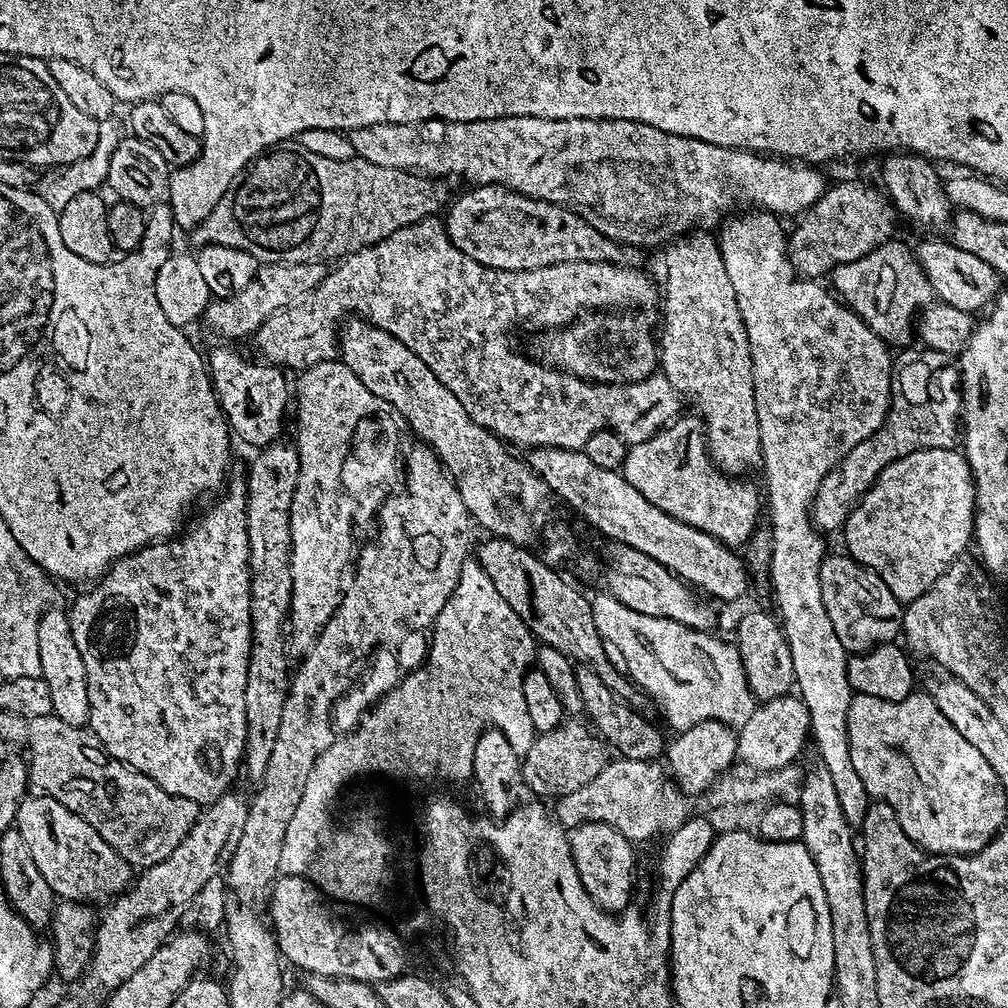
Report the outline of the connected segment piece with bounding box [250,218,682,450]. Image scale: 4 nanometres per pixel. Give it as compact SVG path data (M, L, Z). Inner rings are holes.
M436 218L419 220L402 230L394 230L377 244L349 252L335 265L337 268L333 272L331 269L325 275L324 281L313 292L270 314L270 318L266 318L252 333L250 343L264 355L261 357L267 363L284 370L303 370L337 355L338 336L335 331L332 333L332 323L340 319L343 321L351 314L386 330L386 334L394 334L398 342L410 346L410 350L414 350L414 354L426 362L438 382L442 382L442 386L446 386L446 390L450 390L450 394L454 394L454 398L466 406L466 414L470 414L478 426L509 445L521 444L524 450L583 450L595 432L605 430L618 434L625 444L631 446L646 442L655 432L677 419L682 397L663 374L653 374L633 384L592 384L569 372L540 362L535 364L512 352L508 345L508 328L520 328L523 324L555 330L571 324L585 310L620 310L625 306L644 310L640 308L646 307L658 296L657 289L656 292L652 289L652 280L647 276L647 271L621 268L618 264L606 262L558 262L538 270L503 272L482 266L474 262L474 258L462 254L462 250L458 250L449 239L445 225L438 221Z

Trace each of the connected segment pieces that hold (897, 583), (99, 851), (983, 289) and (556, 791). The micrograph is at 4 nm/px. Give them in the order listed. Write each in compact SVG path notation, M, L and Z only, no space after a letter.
M927 448L926 450L918 450L914 454L906 454L902 458L898 458L890 466L886 466L886 470L882 470L882 474L872 483L872 489L863 496L856 507L848 514L848 521L844 523L842 529L842 537L844 536L844 544L847 555L860 563L864 568L869 568L874 574L878 574L878 578L882 578L882 582L893 592L896 599L901 602L917 600L923 592L930 590L930 586L934 586L934 582L943 574L947 568L954 563L957 558L963 557L964 547L969 547L972 540L972 520L976 516L976 493L974 489L974 481L968 467L968 461L964 459L959 451L952 448Z
M28 794L22 798L19 808L16 810L14 827L19 830L23 842L26 843L35 868L41 871L43 878L50 883L52 892L59 899L69 903L87 903L88 901L84 897L84 888L88 888L88 884L84 884L84 880L92 880L92 876L96 876L96 880L100 880L100 889L96 891L95 901L102 902L101 904L107 903L131 885L134 876L132 866L117 851L114 851L88 822L80 815L66 809L66 806L62 806L56 799L43 794L32 795L36 796Z
M947 239L924 240L914 248L914 255L921 272L928 279L933 297L939 303L949 304L950 307L957 307L958 310L971 314L978 313L980 307L983 309L993 303L992 295L1002 284L1001 276L989 264L982 262L982 258L959 249Z
M572 718L567 722L551 728L549 732L541 732L536 741L526 750L522 758L524 766L524 782L533 797L552 796L559 798L566 794L574 794L584 786L594 782L602 774L605 764L609 763L610 752L603 739L587 723L579 724L579 719Z

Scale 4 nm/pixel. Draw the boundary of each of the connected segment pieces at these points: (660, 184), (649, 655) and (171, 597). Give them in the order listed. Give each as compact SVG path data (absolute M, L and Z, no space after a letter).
M529 116L486 118L474 122L430 119L419 120L416 124L370 124L353 128L350 140L353 153L361 160L374 162L374 166L414 172L425 178L457 176L468 186L500 184L535 200L569 208L606 238L645 250L651 250L655 244L667 245L673 238L693 230L715 229L725 219L724 212L733 211L731 208L736 200L780 218L799 217L826 187L820 173L823 171L742 148L714 146L710 142L670 134L629 120Z
M607 594L593 595L591 602L594 626L598 626L598 634L604 642L614 642L614 646L618 646L622 658L626 658L627 675L664 711L669 726L676 728L677 733L707 720L717 720L739 730L746 718L750 718L758 701L748 689L746 674L735 643L723 644L722 641L715 640L715 635L687 628L670 618L650 618L650 614L638 614L638 610L622 606L618 598Z
M243 479L227 481L223 489L224 496L220 496L192 525L189 526L188 532L181 531L175 538L165 539L163 542L157 542L148 545L146 548L139 548L137 552L131 552L129 556L123 556L121 560L114 561L109 568L104 571L104 575L91 585L92 588L85 596L80 596L73 602L72 608L67 609L70 630L74 634L74 643L78 646L78 654L82 654L82 666L86 666L86 682L88 683L88 723L93 737L98 741L101 748L108 752L116 760L123 764L130 765L134 770L146 774L162 790L174 794L178 798L190 798L190 802L207 806L214 803L225 792L233 787L232 779L241 771L242 761L244 759L244 744L247 741L247 721L244 720L243 696L246 690L248 654L251 651L251 612L250 612L250 594L249 594L249 568L248 568L248 538L247 538L247 498L245 496L245 481Z

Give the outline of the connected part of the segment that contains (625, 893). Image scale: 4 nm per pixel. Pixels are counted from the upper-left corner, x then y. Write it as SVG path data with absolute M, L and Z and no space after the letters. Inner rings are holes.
M590 823L576 825L569 831L571 842L571 857L574 858L574 868L578 870L582 886L594 903L604 912L619 914L629 907L634 878L633 843L605 823Z

